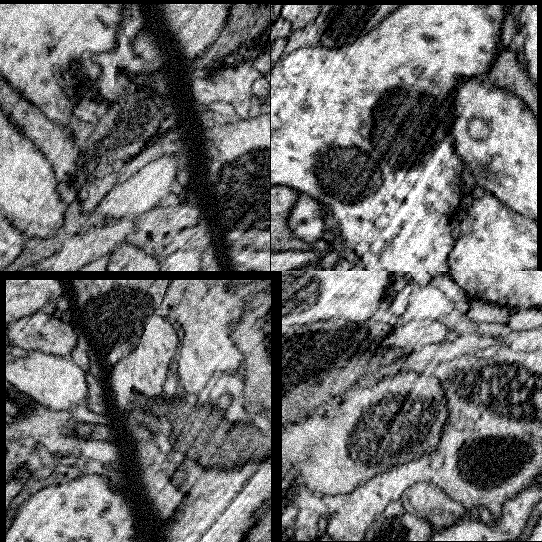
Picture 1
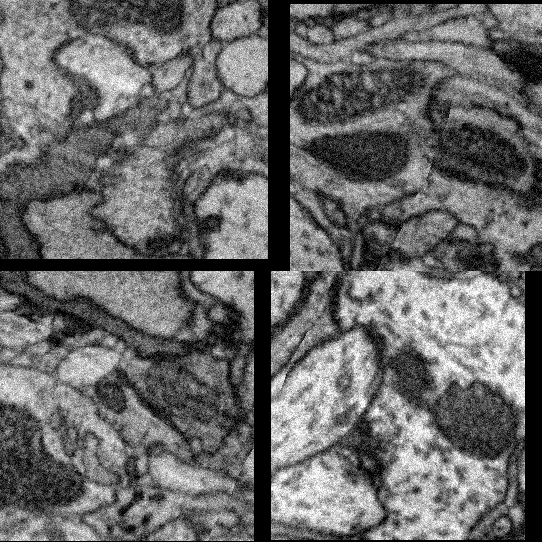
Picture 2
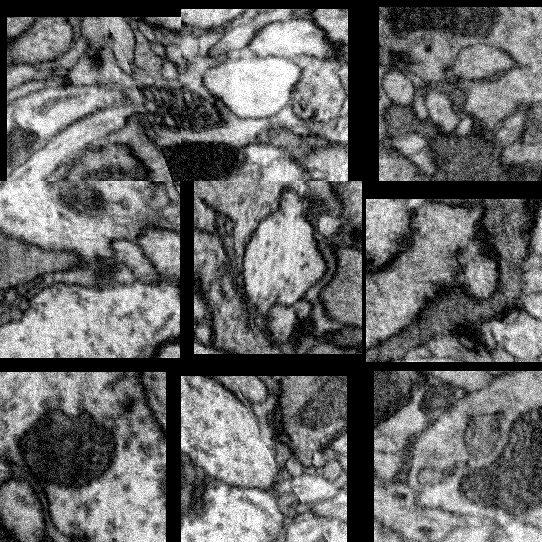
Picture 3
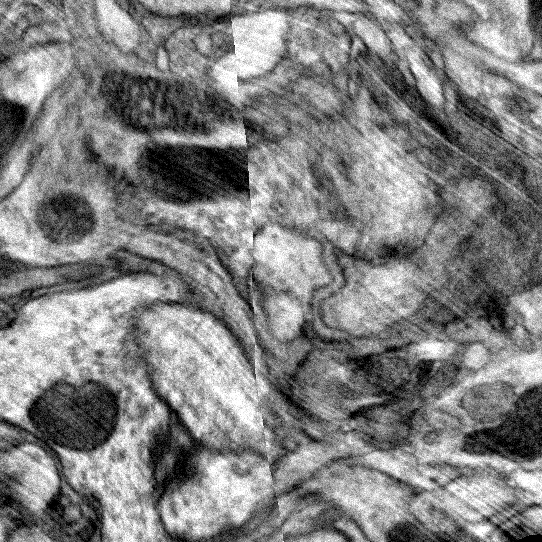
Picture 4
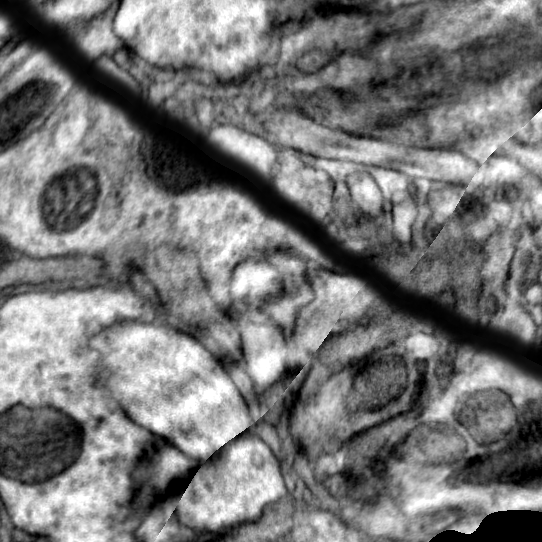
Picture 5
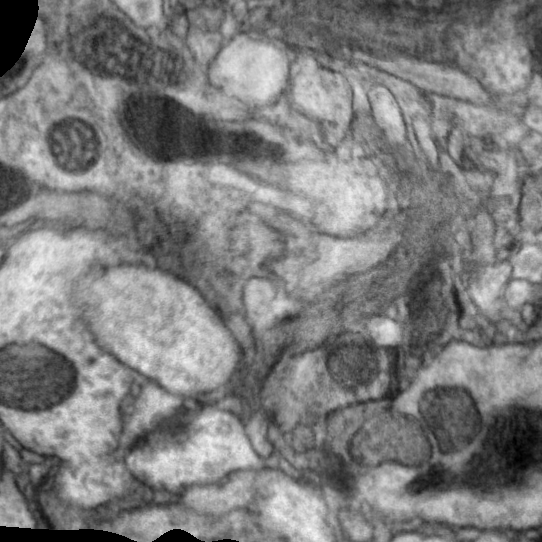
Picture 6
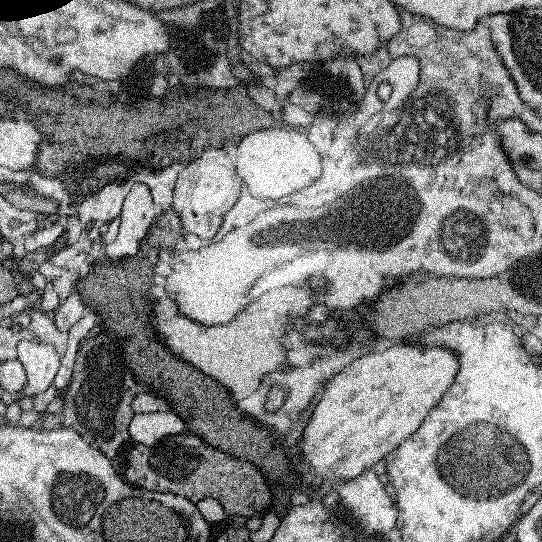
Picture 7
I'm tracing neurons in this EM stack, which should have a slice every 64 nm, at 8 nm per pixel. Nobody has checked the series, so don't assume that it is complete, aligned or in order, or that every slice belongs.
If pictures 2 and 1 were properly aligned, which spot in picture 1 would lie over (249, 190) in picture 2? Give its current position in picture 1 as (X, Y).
(58, 506)

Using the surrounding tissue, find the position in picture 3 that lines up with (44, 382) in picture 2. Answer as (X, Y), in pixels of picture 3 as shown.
(509, 388)

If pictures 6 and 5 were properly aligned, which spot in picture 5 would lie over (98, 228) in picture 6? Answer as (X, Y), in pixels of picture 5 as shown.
(88, 288)

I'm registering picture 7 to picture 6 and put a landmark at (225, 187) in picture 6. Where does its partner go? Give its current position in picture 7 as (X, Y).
(307, 275)

